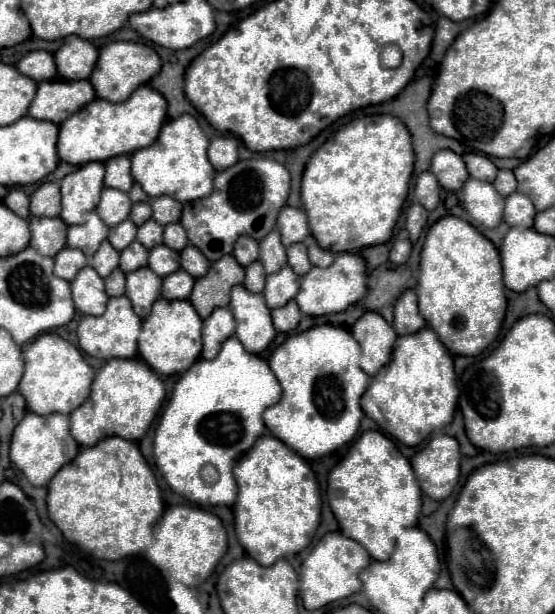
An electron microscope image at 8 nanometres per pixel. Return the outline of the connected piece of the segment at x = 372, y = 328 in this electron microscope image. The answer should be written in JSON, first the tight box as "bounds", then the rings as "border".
{"bounds":[351,312,397,376],"border":[[[365,312],[351,328],[351,334],[361,344],[361,368],[369,376],[375,376],[391,358],[391,350],[397,338],[395,330],[381,314]]]}

